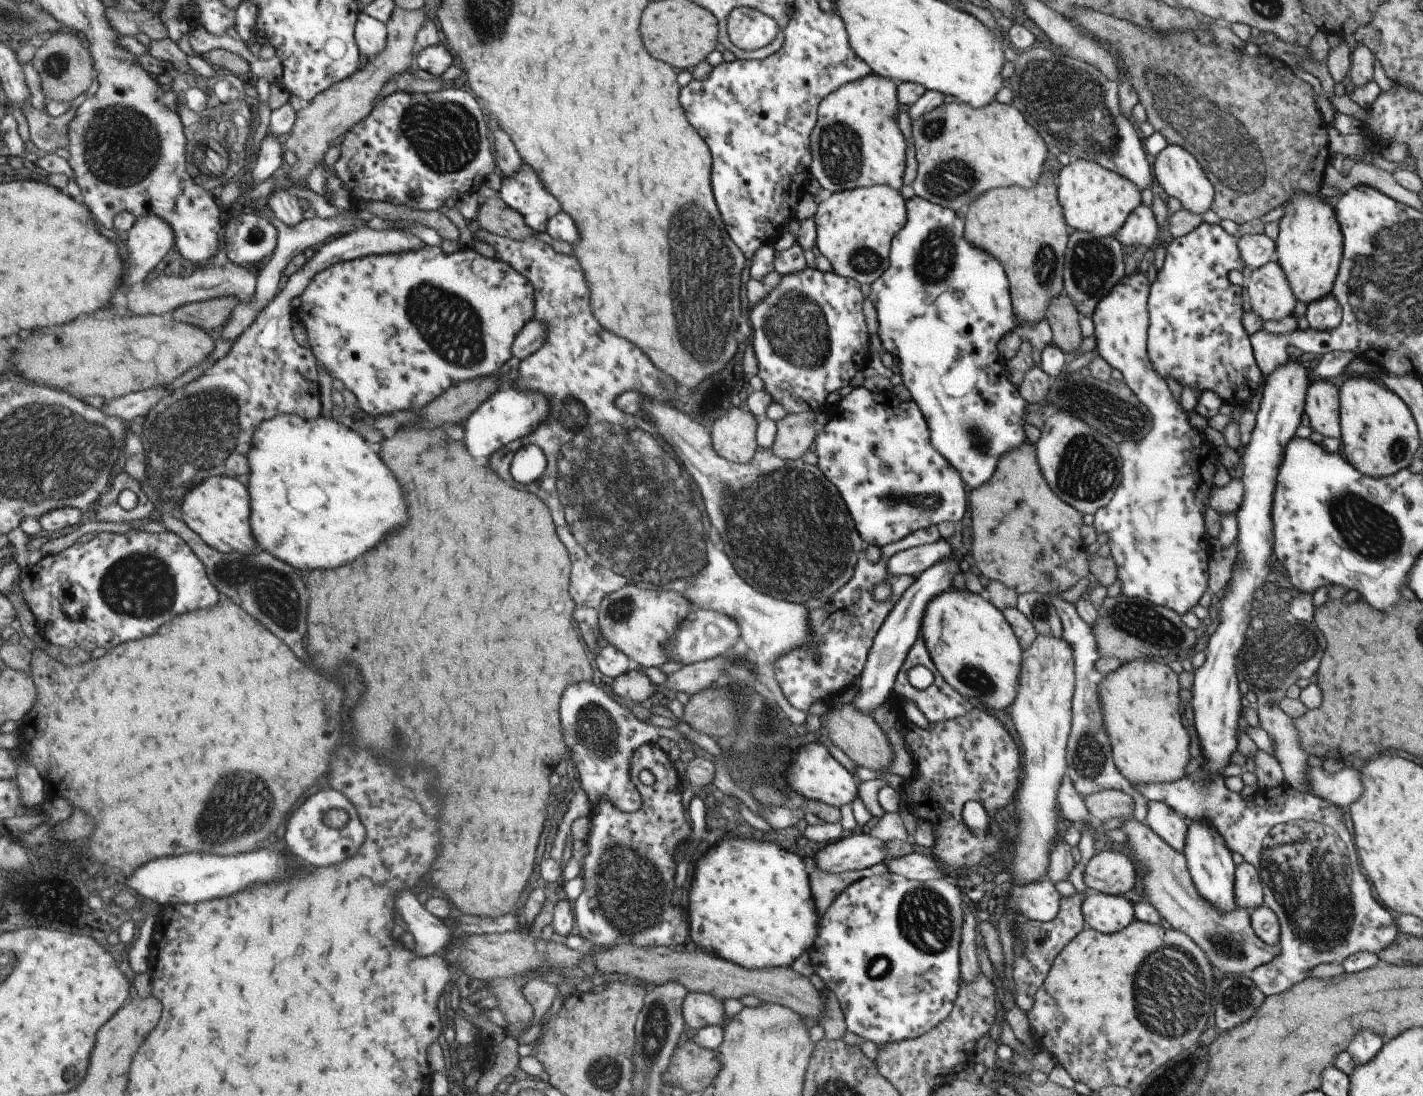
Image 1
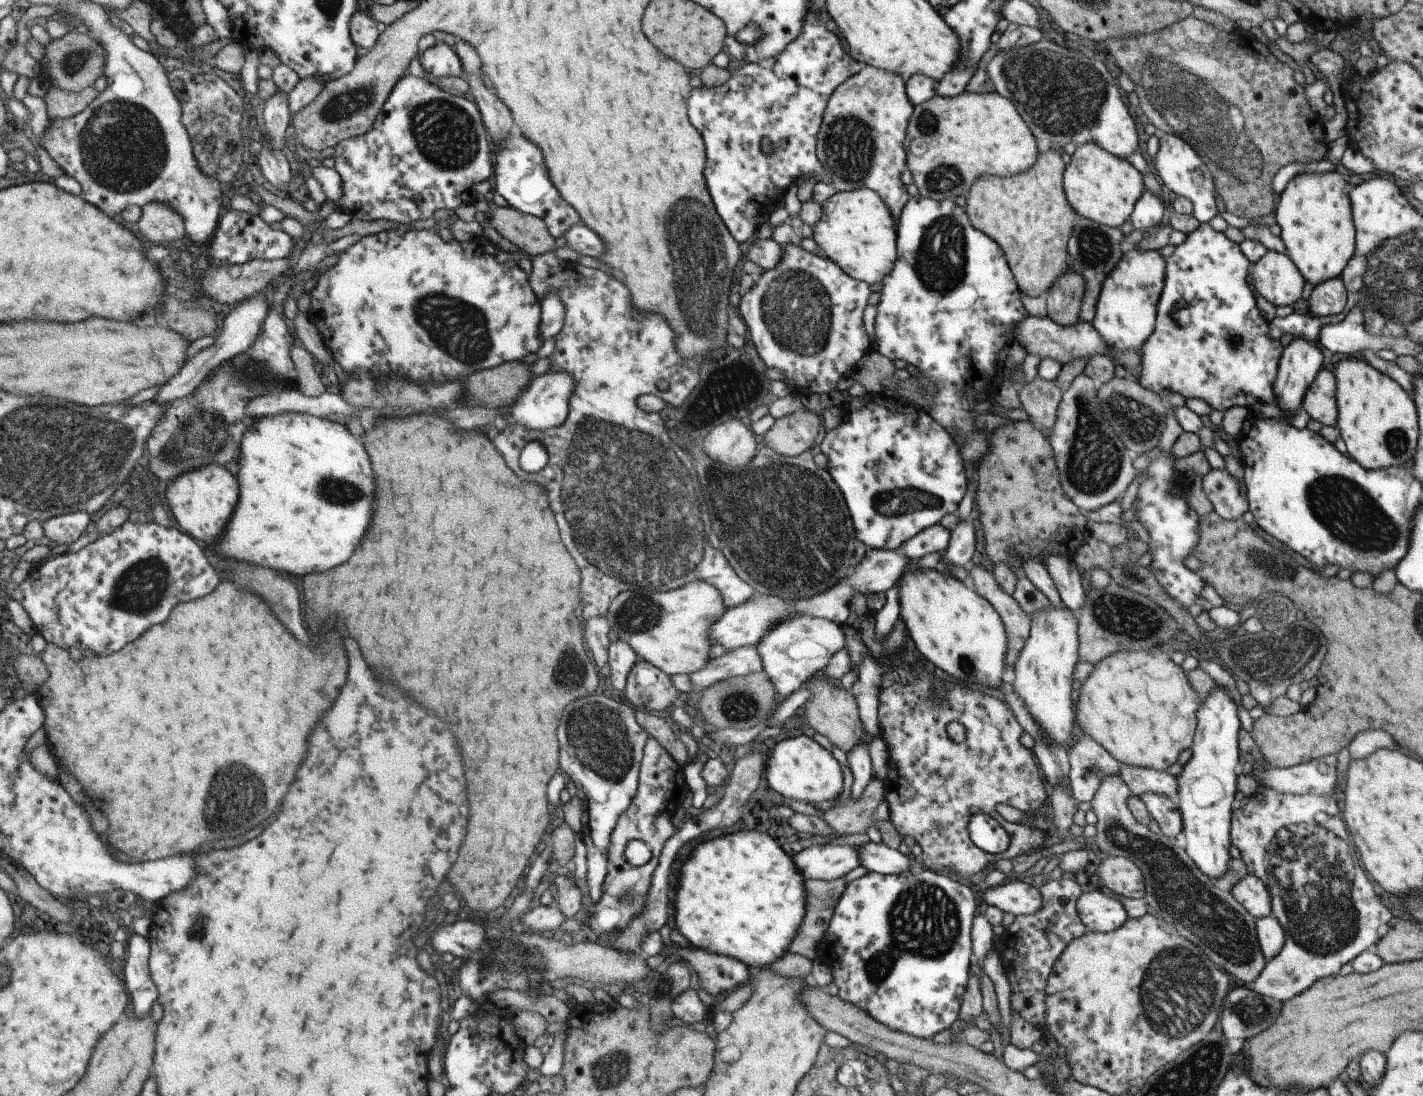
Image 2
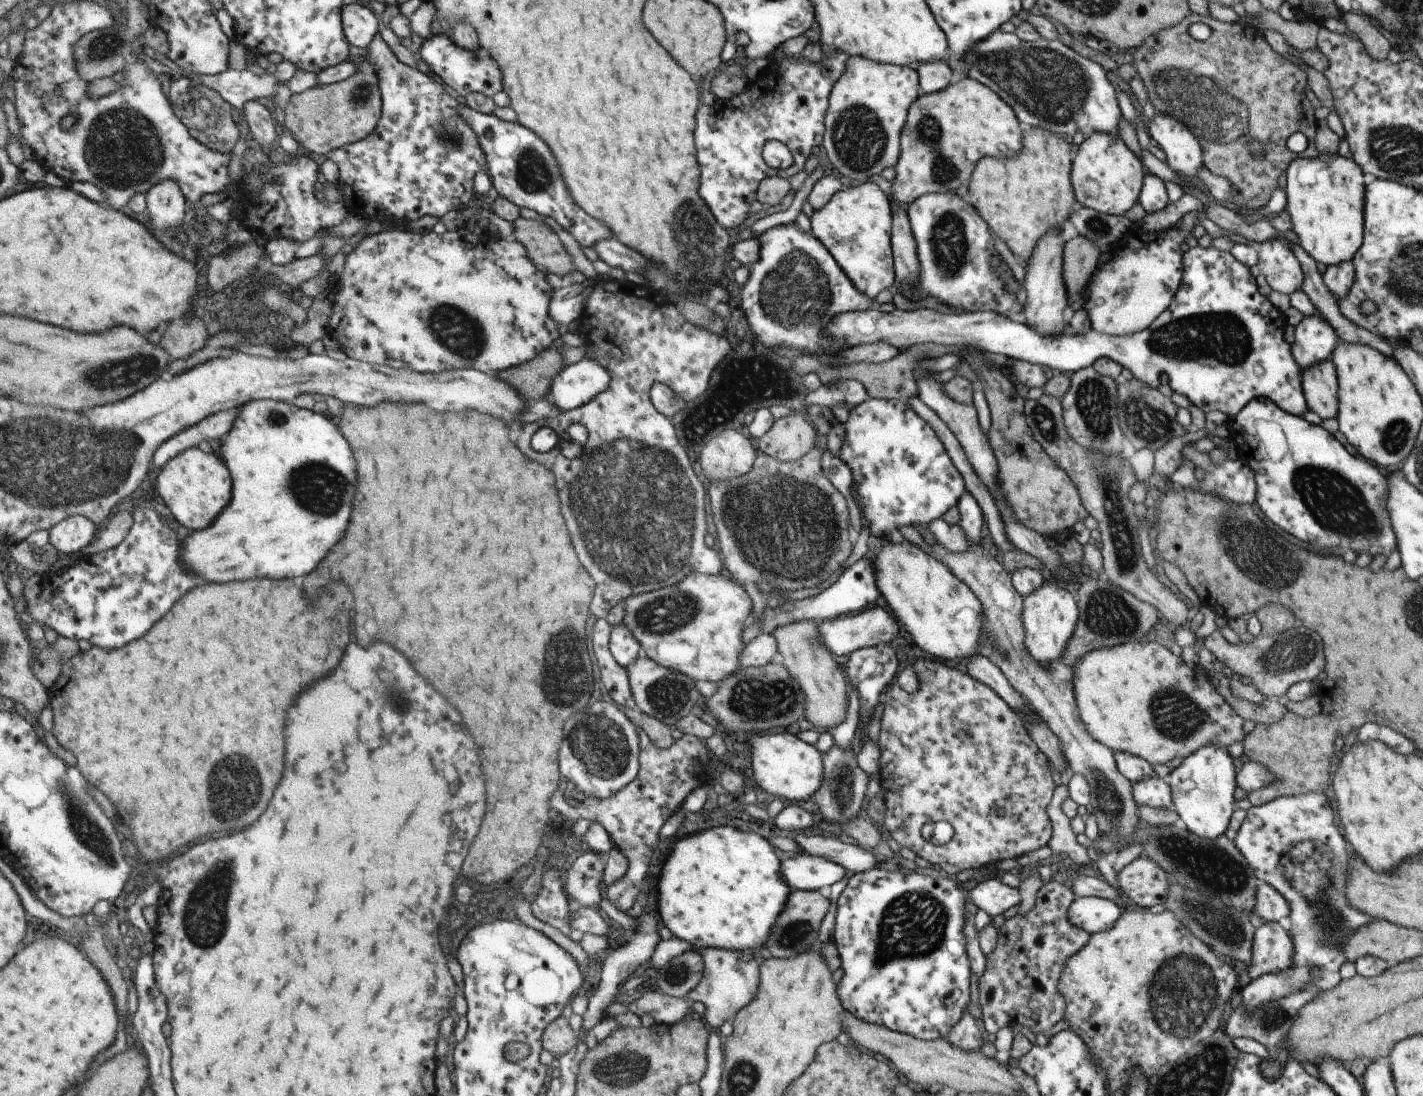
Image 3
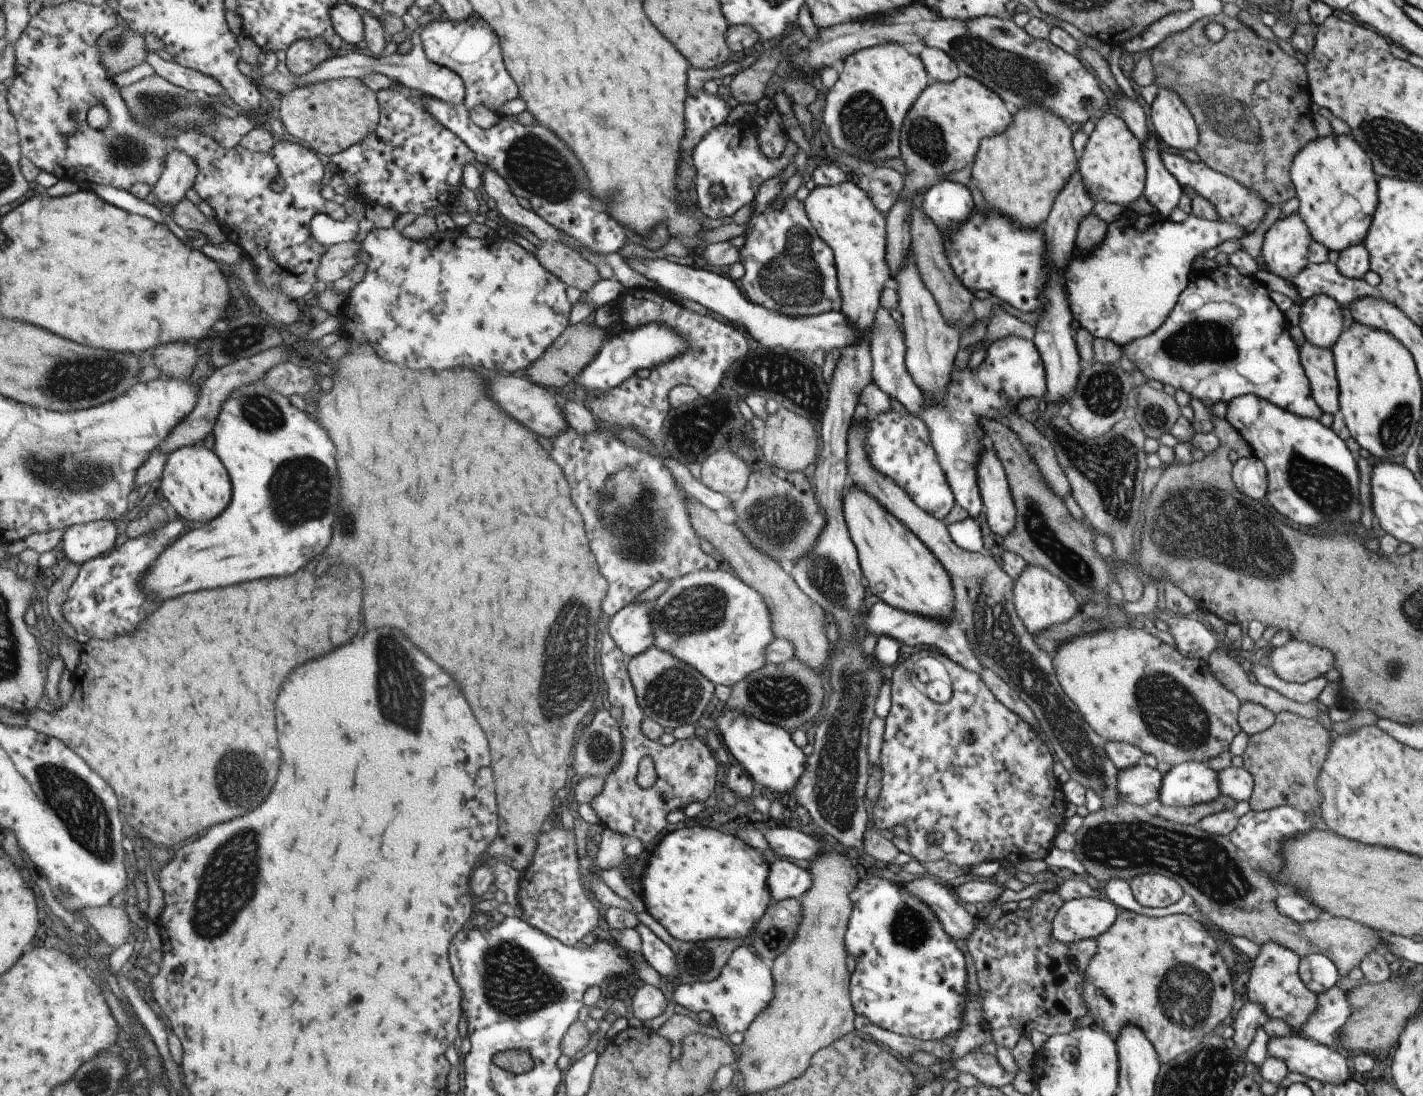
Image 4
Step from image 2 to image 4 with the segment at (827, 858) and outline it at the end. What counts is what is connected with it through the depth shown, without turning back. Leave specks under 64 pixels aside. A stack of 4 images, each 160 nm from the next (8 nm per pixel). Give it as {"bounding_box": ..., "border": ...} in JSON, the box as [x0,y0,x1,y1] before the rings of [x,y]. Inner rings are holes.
{"bounding_box":[766,860,811,902],"border":[[[775,860],[769,865],[766,887],[772,902],[783,899],[798,899],[811,884],[808,870],[798,862]]]}

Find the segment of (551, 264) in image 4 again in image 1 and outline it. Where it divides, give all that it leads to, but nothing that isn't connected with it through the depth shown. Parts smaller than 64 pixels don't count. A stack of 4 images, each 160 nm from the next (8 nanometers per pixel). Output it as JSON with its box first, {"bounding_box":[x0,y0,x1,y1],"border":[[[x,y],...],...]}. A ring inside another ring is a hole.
{"bounding_box":[476,196,536,242],"border":[[[501,196],[482,200],[476,219],[479,227],[500,237],[525,242],[536,235],[536,231],[531,228],[526,217],[511,208]]]}

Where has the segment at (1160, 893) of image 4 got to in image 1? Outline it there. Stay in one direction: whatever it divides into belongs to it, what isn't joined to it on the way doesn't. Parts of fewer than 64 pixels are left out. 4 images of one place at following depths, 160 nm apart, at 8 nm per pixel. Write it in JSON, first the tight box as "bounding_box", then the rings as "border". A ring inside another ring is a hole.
{"bounding_box":[1082,848,1136,896],"border":[[[1119,848],[1093,854],[1082,874],[1086,888],[1108,895],[1131,896],[1136,882],[1134,864]]]}

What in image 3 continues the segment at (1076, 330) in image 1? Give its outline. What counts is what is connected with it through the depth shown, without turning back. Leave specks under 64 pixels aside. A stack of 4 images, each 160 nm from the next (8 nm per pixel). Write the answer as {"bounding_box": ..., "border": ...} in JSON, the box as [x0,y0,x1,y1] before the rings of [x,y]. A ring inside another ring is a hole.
{"bounding_box":[1062,235,1101,311],"border":[[[1076,235],[1065,242],[1062,248],[1062,275],[1070,311],[1080,300],[1082,288],[1087,284],[1101,250],[1087,237]]]}

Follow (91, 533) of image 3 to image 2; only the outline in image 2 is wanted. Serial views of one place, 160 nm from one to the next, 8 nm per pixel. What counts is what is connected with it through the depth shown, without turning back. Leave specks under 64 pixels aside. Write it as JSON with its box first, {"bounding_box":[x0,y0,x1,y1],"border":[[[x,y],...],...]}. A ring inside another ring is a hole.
{"bounding_box":[44,509,91,544],"border":[[[75,509],[71,513],[49,519],[44,525],[46,536],[57,544],[73,544],[83,534],[87,534],[87,526],[91,515],[83,509]]]}

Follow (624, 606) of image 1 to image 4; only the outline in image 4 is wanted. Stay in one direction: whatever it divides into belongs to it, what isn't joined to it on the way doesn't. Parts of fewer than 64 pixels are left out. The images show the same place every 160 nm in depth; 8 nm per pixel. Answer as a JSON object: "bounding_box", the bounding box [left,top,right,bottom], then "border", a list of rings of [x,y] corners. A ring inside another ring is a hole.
{"bounding_box":[647,569,775,686],"border":[[[715,569],[709,571],[695,571],[689,574],[676,577],[669,582],[669,587],[663,594],[657,597],[655,600],[647,602],[647,606],[652,610],[652,629],[654,630],[654,644],[657,648],[671,653],[679,660],[686,662],[687,665],[698,670],[709,682],[714,685],[723,684],[725,686],[731,686],[738,683],[742,678],[749,675],[750,672],[758,671],[766,662],[766,648],[768,644],[775,639],[772,633],[772,624],[770,621],[770,612],[768,611],[765,601],[762,596],[759,596],[758,592],[755,592],[750,586],[747,586],[739,577],[733,576],[725,572],[723,569]]]}

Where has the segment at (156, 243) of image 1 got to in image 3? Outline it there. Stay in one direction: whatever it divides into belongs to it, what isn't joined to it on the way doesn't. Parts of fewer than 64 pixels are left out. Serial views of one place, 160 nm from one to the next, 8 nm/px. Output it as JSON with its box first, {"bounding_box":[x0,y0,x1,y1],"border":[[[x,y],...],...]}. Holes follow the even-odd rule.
{"bounding_box":[146,179,189,230],"border":[[[175,179],[159,181],[146,193],[148,214],[153,230],[172,228],[178,230],[189,208],[186,194]]]}

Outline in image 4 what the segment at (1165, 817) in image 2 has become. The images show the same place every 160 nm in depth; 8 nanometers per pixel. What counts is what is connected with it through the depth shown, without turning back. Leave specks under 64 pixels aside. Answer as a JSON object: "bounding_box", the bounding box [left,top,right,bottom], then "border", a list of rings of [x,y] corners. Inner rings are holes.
{"bounding_box":[1116,762,1161,807],"border":[[[1143,762],[1118,771],[1116,794],[1123,801],[1141,807],[1152,807],[1157,803],[1161,774]]]}

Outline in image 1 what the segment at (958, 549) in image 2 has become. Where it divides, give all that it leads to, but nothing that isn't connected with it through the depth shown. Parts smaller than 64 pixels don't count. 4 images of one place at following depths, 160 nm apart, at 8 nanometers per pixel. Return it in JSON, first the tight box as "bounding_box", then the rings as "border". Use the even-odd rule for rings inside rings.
{"bounding_box":[851,554,961,714],"border":[[[951,554],[951,557],[942,558],[938,563],[932,564],[916,575],[913,582],[903,591],[891,612],[881,623],[879,630],[873,637],[872,645],[866,652],[864,667],[859,674],[861,679],[859,694],[851,700],[855,708],[858,708],[861,712],[871,714],[873,709],[888,700],[899,667],[908,650],[913,646],[915,639],[919,636],[920,620],[926,602],[933,595],[949,589],[953,577],[959,572],[961,572],[959,565],[957,565],[957,561]]]}

